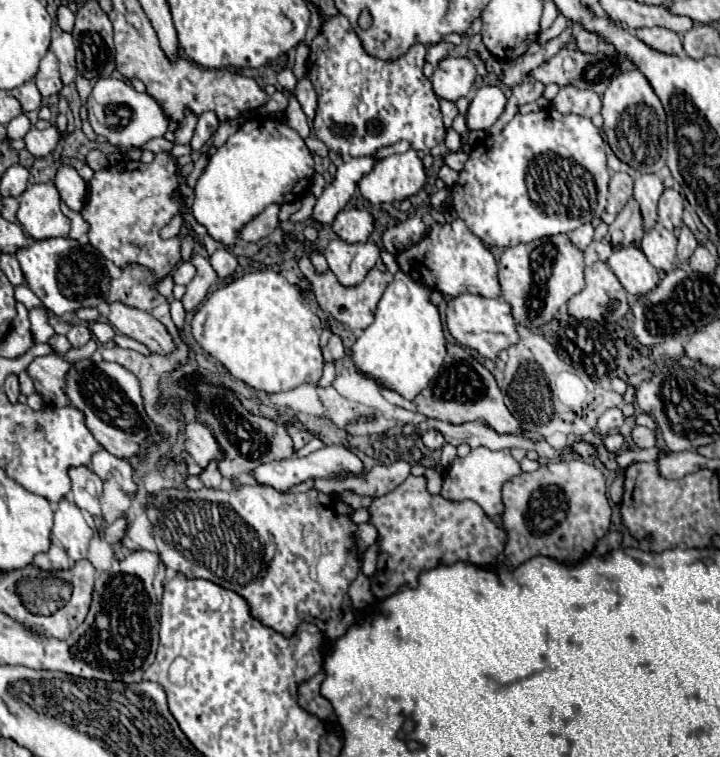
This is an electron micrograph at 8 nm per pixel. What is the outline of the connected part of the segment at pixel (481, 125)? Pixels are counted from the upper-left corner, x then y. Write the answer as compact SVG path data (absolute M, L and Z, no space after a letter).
M482 86L470 102L466 122L470 130L488 130L504 112L506 96L498 86Z

